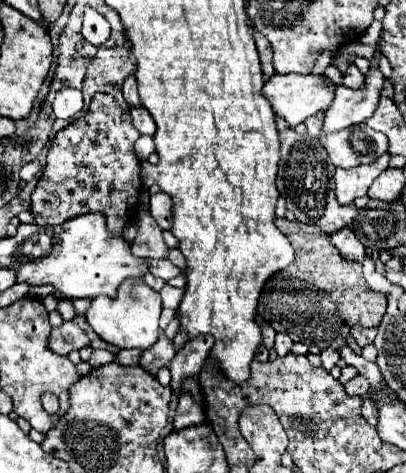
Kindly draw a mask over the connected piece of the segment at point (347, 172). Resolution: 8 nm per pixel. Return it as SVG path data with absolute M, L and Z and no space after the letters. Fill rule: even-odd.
M384 153L370 165L358 165L352 169L336 169L336 197L338 203L352 203L356 197L368 193L372 181L388 167L390 155Z

